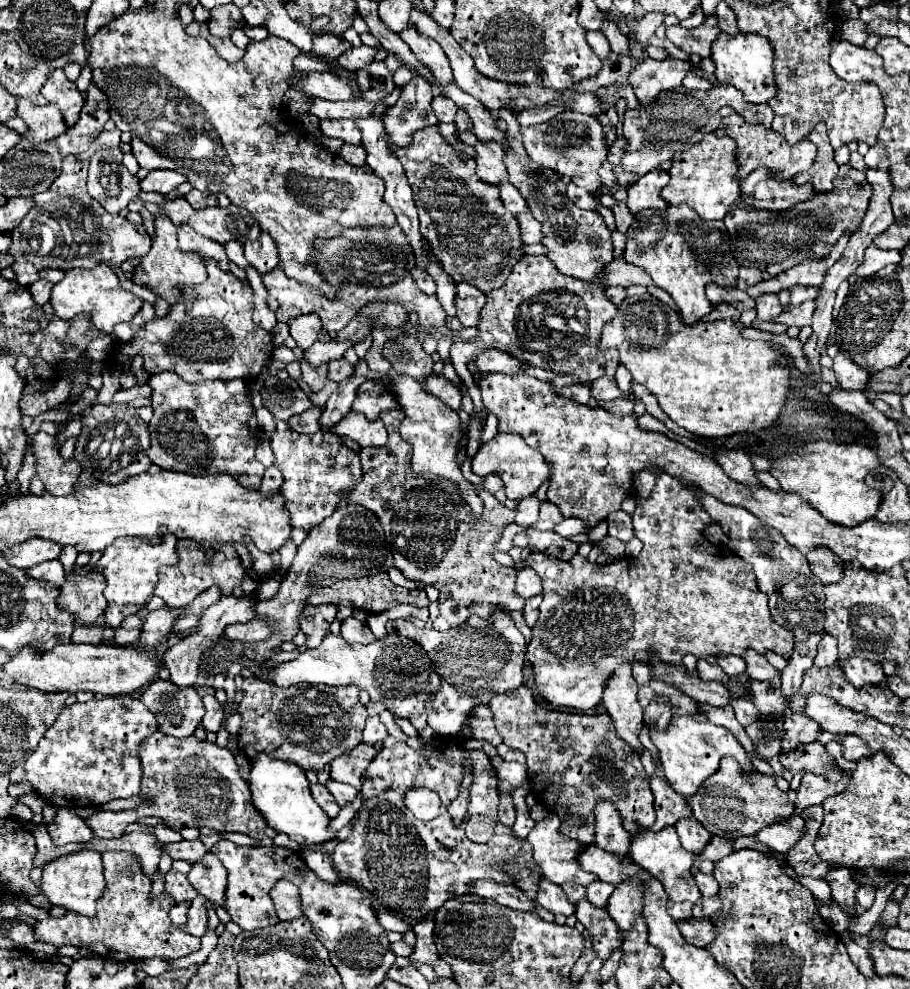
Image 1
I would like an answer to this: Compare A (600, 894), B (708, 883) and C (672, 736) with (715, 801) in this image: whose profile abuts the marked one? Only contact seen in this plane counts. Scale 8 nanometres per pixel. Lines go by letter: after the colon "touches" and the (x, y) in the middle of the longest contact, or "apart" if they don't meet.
A: apart
B: apart
C: touches (717, 770)

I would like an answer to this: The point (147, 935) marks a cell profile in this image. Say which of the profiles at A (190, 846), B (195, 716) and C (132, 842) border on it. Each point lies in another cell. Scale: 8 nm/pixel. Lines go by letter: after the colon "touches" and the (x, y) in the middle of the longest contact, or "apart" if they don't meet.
A: apart
B: apart
C: touches (134, 854)

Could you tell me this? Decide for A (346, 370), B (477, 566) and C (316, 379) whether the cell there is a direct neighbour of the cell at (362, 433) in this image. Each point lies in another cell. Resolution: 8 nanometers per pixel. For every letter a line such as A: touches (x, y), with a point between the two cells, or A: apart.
A: apart
B: touches (384, 426)
C: apart

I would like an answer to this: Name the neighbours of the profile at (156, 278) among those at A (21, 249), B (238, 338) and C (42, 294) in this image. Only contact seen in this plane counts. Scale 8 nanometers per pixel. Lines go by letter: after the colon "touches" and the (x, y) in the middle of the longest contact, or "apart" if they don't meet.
A: touches (149, 249)
B: touches (191, 285)
C: apart

